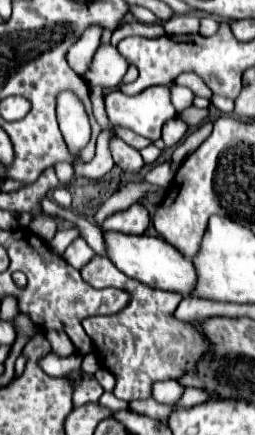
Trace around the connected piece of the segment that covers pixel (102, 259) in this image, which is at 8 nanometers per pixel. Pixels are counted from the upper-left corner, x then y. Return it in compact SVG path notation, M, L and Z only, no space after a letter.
M94 256L80 270L80 274L92 288L120 288L130 294L130 302L124 310L112 316L94 316L82 320L86 334L98 350L98 362L116 378L114 394L118 398L124 398L126 402L150 398L152 384L156 380L176 380L190 374L204 354L212 350L212 344L202 330L174 318L178 304L176 292L148 288L146 284L128 278L106 256Z

